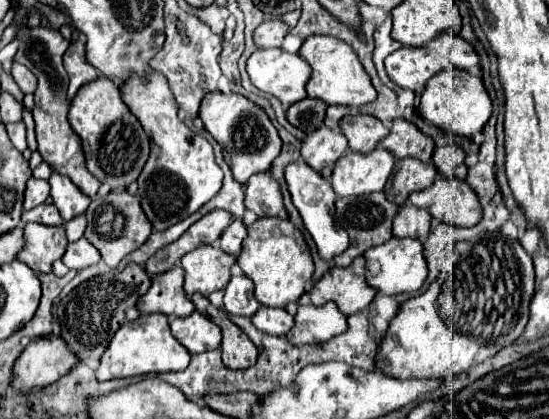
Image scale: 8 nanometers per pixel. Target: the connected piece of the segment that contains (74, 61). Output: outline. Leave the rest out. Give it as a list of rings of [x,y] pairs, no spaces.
[[[78,39],[76,43],[72,43],[66,53],[64,53],[64,67],[70,75],[70,87],[68,87],[68,99],[72,101],[72,97],[76,95],[76,91],[84,85],[90,83],[92,79],[98,77],[98,69],[92,67],[86,61],[86,51],[84,51],[84,41]]]

